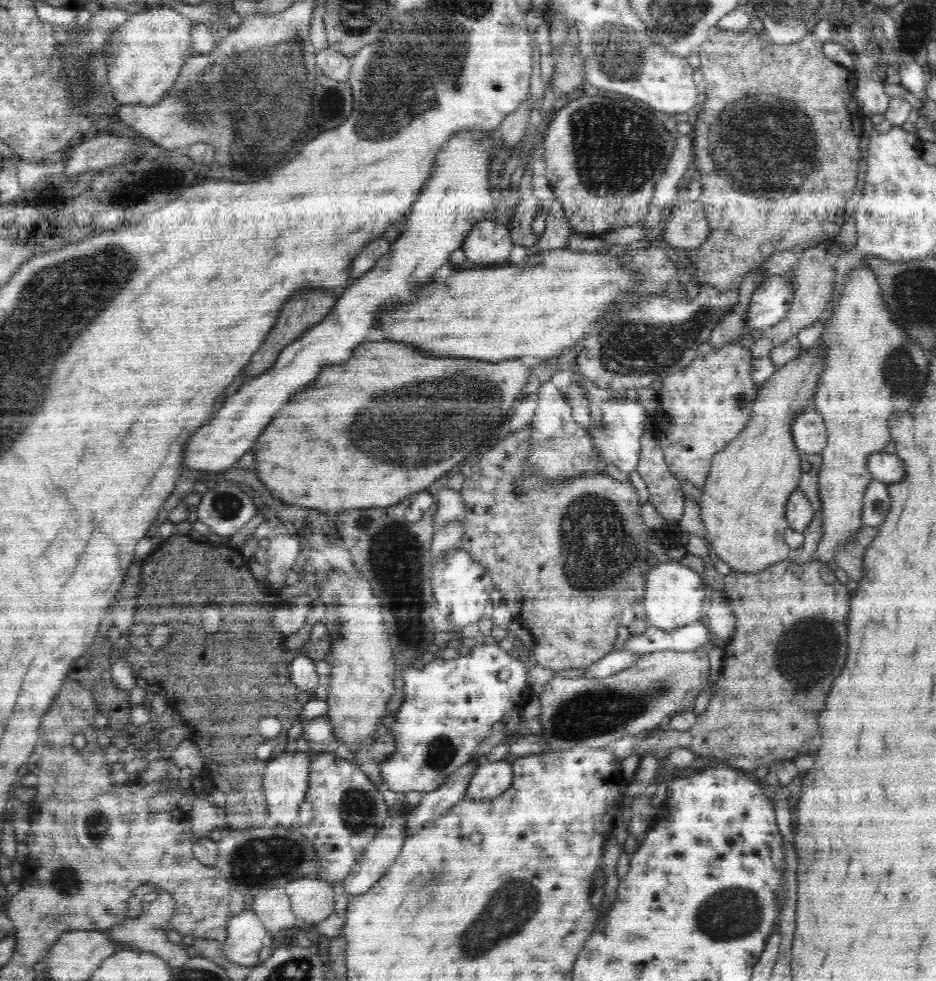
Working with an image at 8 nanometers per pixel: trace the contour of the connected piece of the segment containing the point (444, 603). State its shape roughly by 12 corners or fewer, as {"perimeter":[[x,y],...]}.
{"perimeter":[[456,548],[434,563],[438,612],[456,626],[480,622],[490,573]]}

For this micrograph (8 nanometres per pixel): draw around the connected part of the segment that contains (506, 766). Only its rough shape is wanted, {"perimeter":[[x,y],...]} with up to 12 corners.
{"perimeter":[[487,760],[465,797],[496,798],[510,788],[510,763]]}

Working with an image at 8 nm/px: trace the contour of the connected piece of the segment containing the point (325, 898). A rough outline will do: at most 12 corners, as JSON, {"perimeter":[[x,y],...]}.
{"perimeter":[[311,876],[284,886],[305,923],[335,911],[332,885]]}

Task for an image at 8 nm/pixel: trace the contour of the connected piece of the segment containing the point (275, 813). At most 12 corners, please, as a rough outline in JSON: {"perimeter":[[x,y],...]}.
{"perimeter":[[311,753],[267,761],[268,822],[294,826],[310,786]]}

